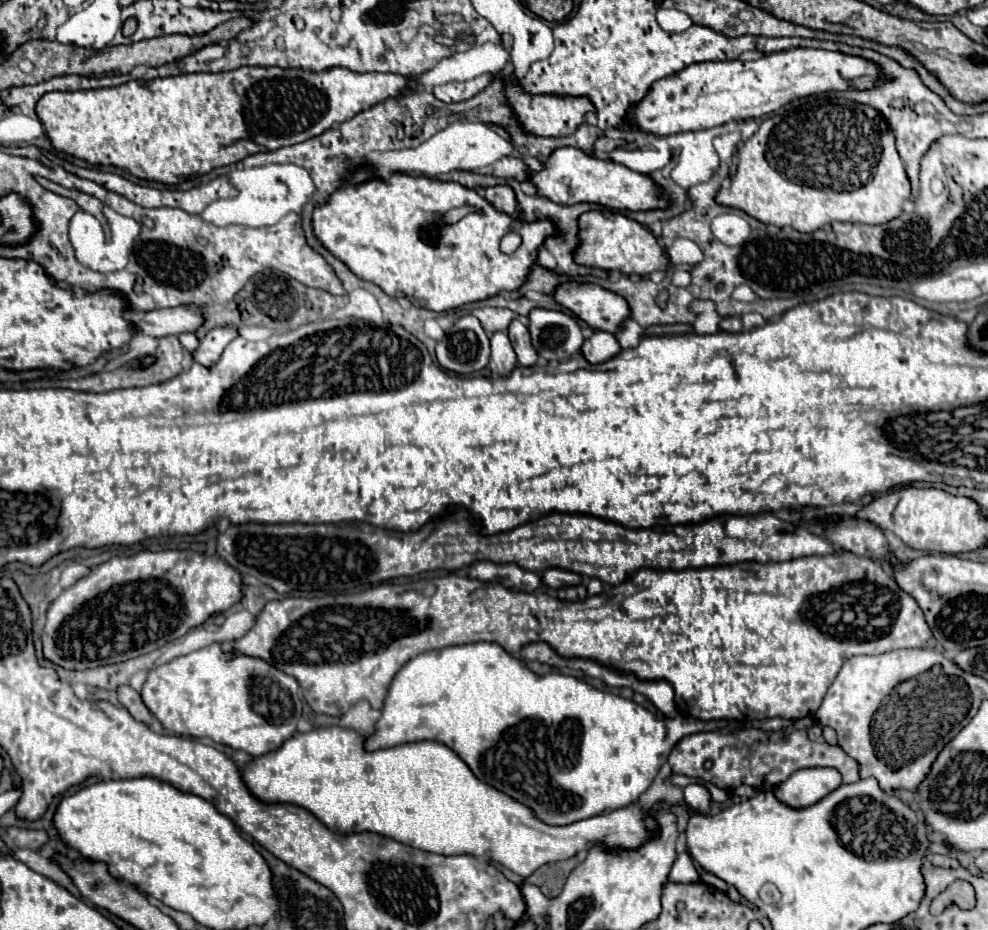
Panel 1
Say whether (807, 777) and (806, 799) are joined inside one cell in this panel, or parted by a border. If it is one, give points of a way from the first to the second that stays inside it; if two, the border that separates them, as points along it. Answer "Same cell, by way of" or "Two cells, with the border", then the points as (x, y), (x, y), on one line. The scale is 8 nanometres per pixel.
Same cell, by way of (806, 788)

